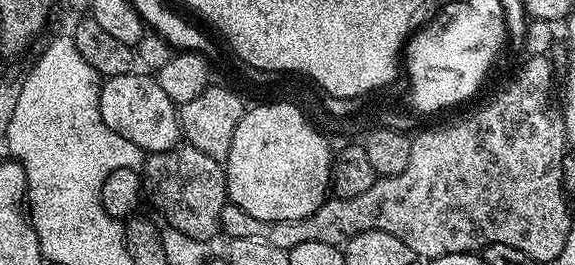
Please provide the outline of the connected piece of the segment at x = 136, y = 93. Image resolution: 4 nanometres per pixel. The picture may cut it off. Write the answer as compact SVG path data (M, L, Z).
M131 72L124 76L112 76L100 85L100 116L116 136L132 140L136 148L147 155L173 150L183 141L182 125L178 119L178 107L160 88L157 77L149 73Z

